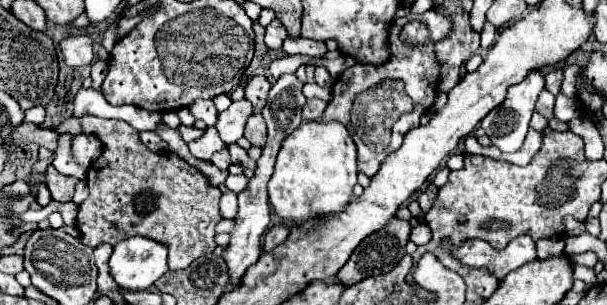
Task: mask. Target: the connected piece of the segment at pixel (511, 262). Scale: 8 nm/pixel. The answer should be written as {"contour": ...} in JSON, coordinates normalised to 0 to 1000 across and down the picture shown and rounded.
{"contour":[[[870,770],[850,777],[837,810],[824,823],[811,816],[801,790],[774,784],[753,813],[745,810],[741,833],[774,875],[801,882],[817,915],[827,915],[840,889],[883,856],[883,810]]]}

